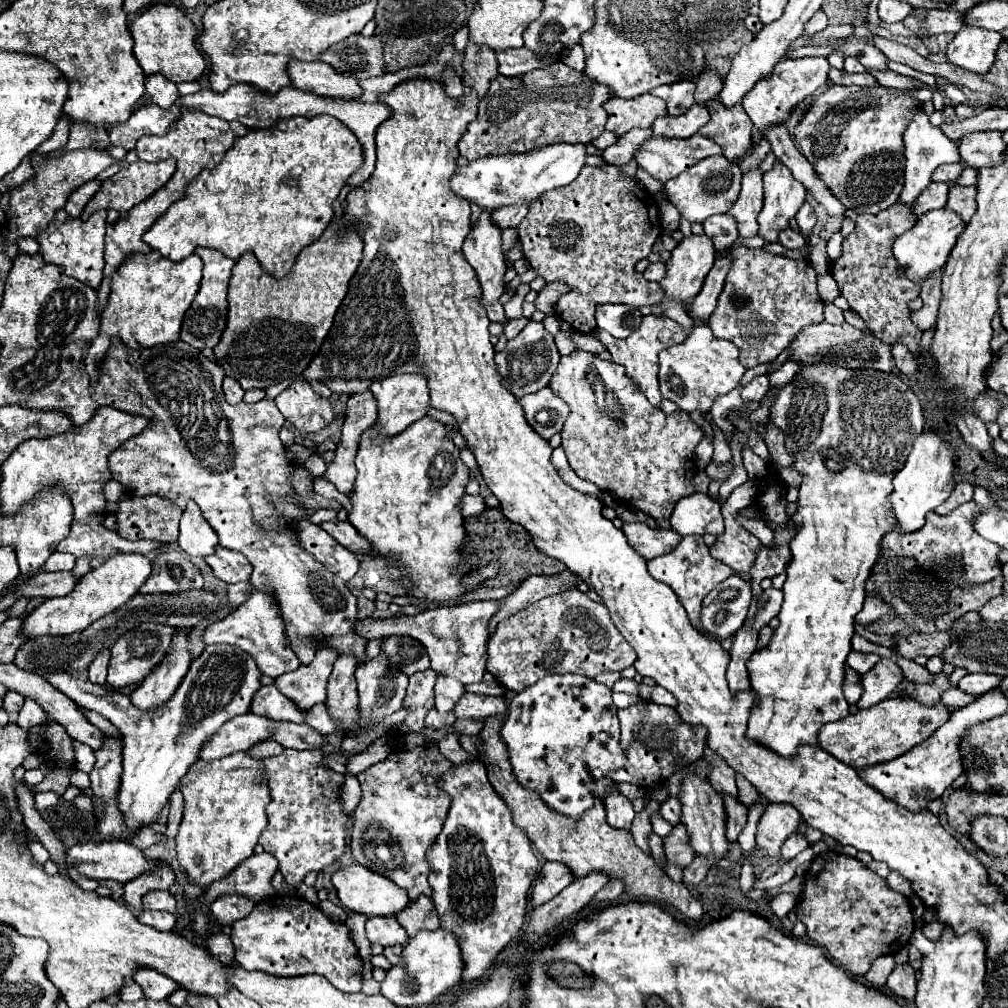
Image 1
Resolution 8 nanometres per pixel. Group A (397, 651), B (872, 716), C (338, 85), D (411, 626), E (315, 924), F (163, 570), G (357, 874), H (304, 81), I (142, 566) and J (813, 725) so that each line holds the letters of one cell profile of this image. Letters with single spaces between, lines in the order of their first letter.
A
B
C H
D
E
F
G
I
J

